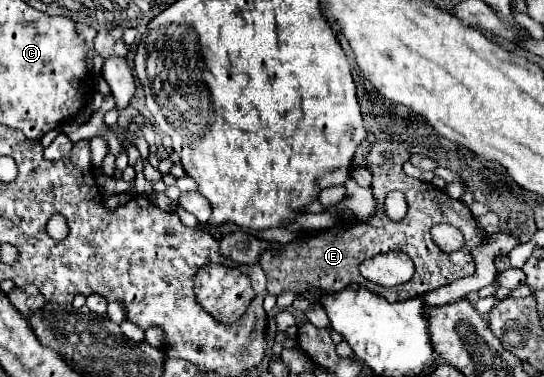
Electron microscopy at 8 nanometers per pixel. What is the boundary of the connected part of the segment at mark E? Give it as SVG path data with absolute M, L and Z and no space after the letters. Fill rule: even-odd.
M377 143L367 155L367 167L373 171L373 195L377 199L375 215L369 221L353 221L347 225L335 225L331 229L319 231L317 235L303 235L303 239L297 243L281 245L281 255L273 255L265 251L259 263L267 275L267 293L275 297L281 291L291 291L295 295L301 295L307 289L317 289L323 293L337 293L349 285L359 285L393 303L393 301L425 295L461 277L473 275L475 261L473 261L473 255L469 253L473 251L473 247L485 243L487 233L477 227L475 217L471 215L469 207L463 201L451 199L445 191L433 187L431 183L423 183L419 179L407 177L401 169L401 165L407 159L409 159L409 151L405 147L395 145L395 143ZM387 149L393 155L391 159L385 159ZM391 189L399 189L407 199L407 215L401 221L393 221L385 213L385 197ZM437 223L449 223L463 233L465 241L463 241L463 247L457 251L457 255L445 255L431 239L429 231ZM389 251L403 251L413 259L415 263L413 279L391 289L363 279L359 273L361 261L371 259L379 253L389 253Z

